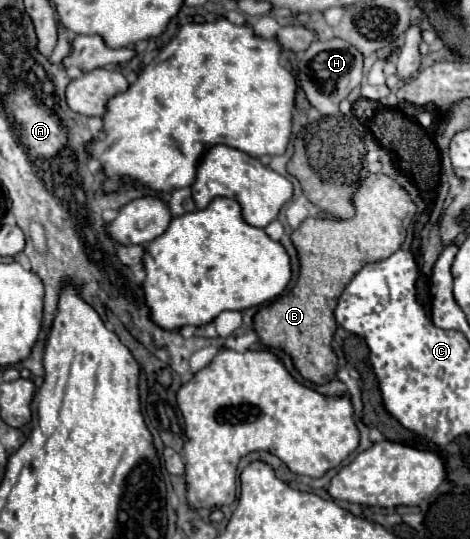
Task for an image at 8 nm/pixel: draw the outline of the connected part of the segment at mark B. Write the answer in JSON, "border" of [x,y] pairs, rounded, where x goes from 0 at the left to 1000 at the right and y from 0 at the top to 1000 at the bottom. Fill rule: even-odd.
{"border":[[[785,323],[755,360],[755,401],[721,408],[709,401],[653,404],[628,430],[623,453],[640,482],[640,508],[628,534],[543,583],[543,612],[564,642],[619,657],[645,701],[696,712],[717,694],[717,660],[704,646],[717,597],[709,575],[738,523],[781,490],[806,486],[853,460],[866,438],[862,404],[887,397],[870,356],[819,323]]]}

